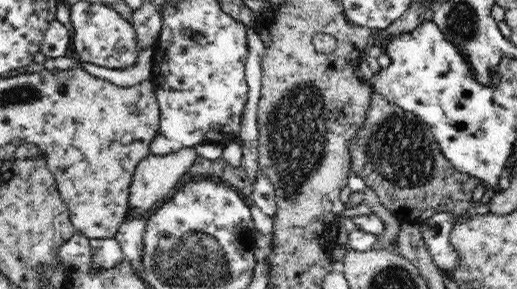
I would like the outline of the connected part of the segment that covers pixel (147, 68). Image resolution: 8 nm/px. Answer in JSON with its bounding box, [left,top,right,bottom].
[79,46,153,86]

